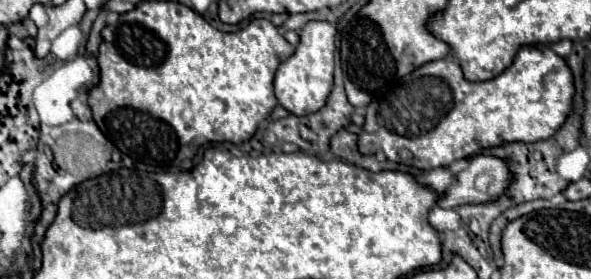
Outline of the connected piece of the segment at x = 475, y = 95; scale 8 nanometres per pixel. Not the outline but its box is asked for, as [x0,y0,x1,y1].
[358,45,574,171]

